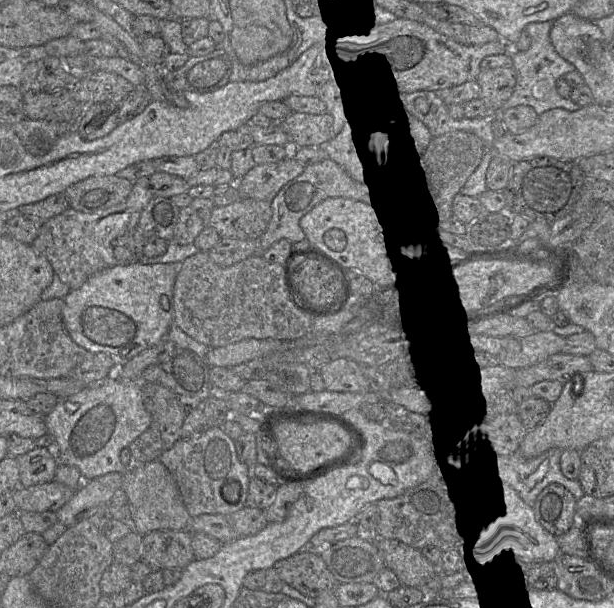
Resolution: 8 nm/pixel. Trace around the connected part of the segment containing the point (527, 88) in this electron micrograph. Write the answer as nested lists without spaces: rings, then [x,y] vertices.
[[[532,22],[527,24],[524,31],[531,37],[530,47],[526,51],[511,49],[512,68],[516,73],[516,84],[510,98],[502,105],[502,111],[518,105],[527,105],[531,106],[540,116],[550,109],[561,108],[575,111],[581,107],[569,97],[561,97],[555,89],[556,81],[562,78],[564,74],[574,71],[575,67],[563,59],[554,49],[549,37],[552,22]]]

